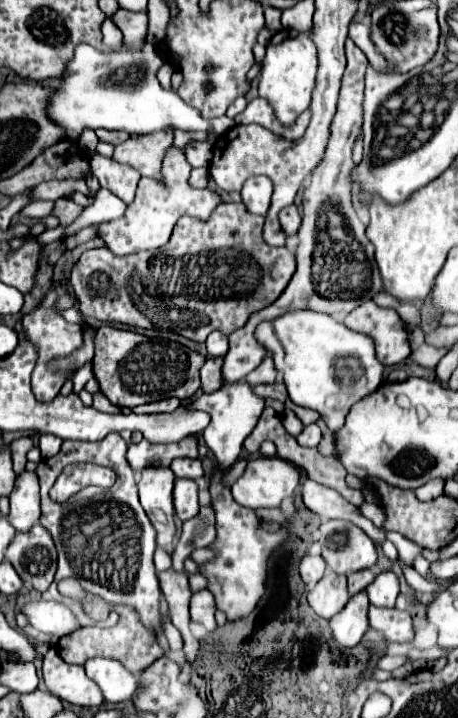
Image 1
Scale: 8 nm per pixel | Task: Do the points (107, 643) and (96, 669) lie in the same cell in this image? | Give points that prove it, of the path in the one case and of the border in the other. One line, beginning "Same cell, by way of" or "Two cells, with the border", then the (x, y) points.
Two cells, with the border (84, 666), (87, 661), (95, 657), (104, 657), (120, 661), (131, 673), (138, 675)

